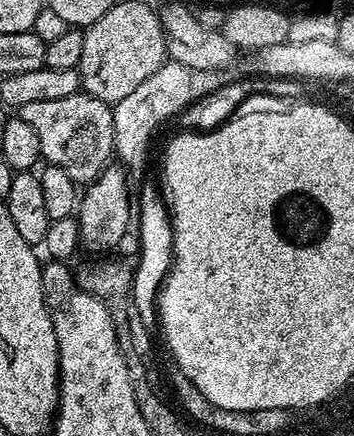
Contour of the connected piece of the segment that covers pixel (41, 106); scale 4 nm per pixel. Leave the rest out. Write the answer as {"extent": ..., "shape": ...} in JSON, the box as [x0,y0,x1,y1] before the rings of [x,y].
{"extent":[16,92,115,183],"shape":[[[77,92],[64,99],[48,99],[44,103],[24,103],[16,116],[24,119],[40,139],[41,160],[46,165],[60,167],[76,183],[89,183],[111,164],[115,156],[114,111],[100,99]]]}

